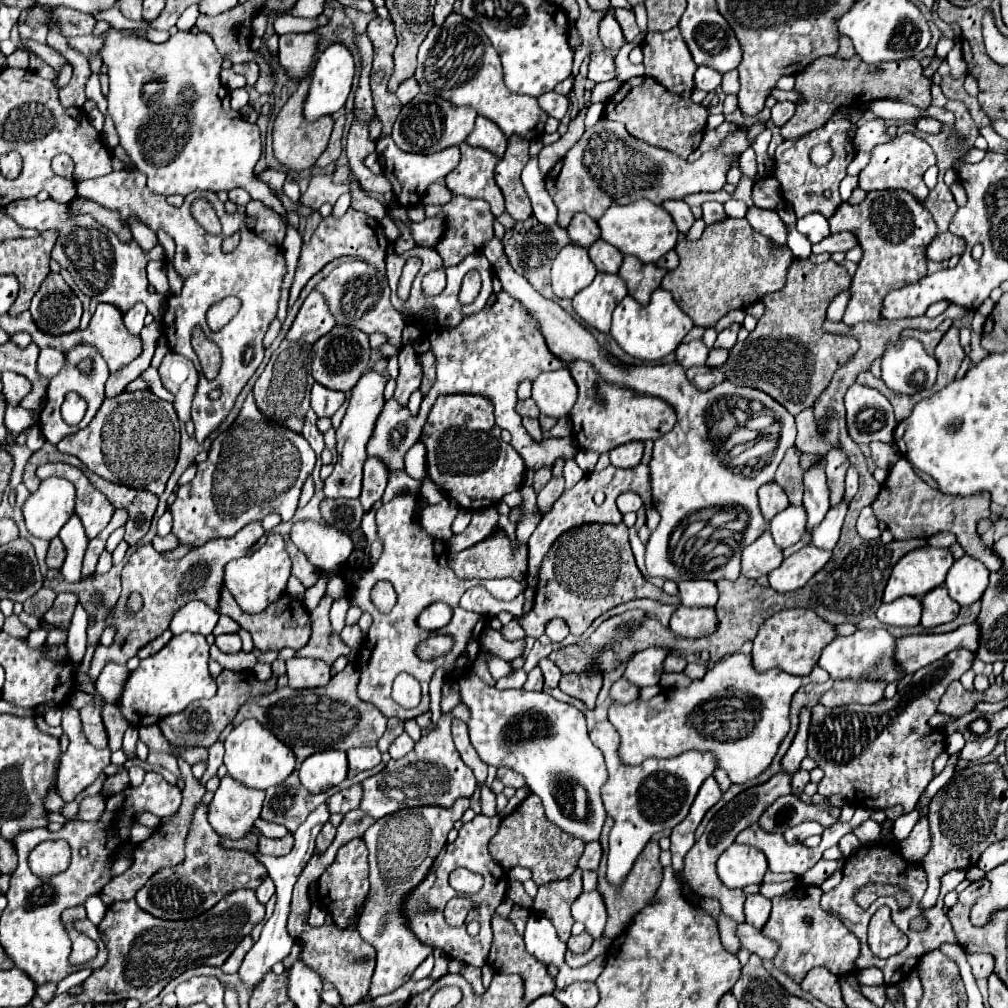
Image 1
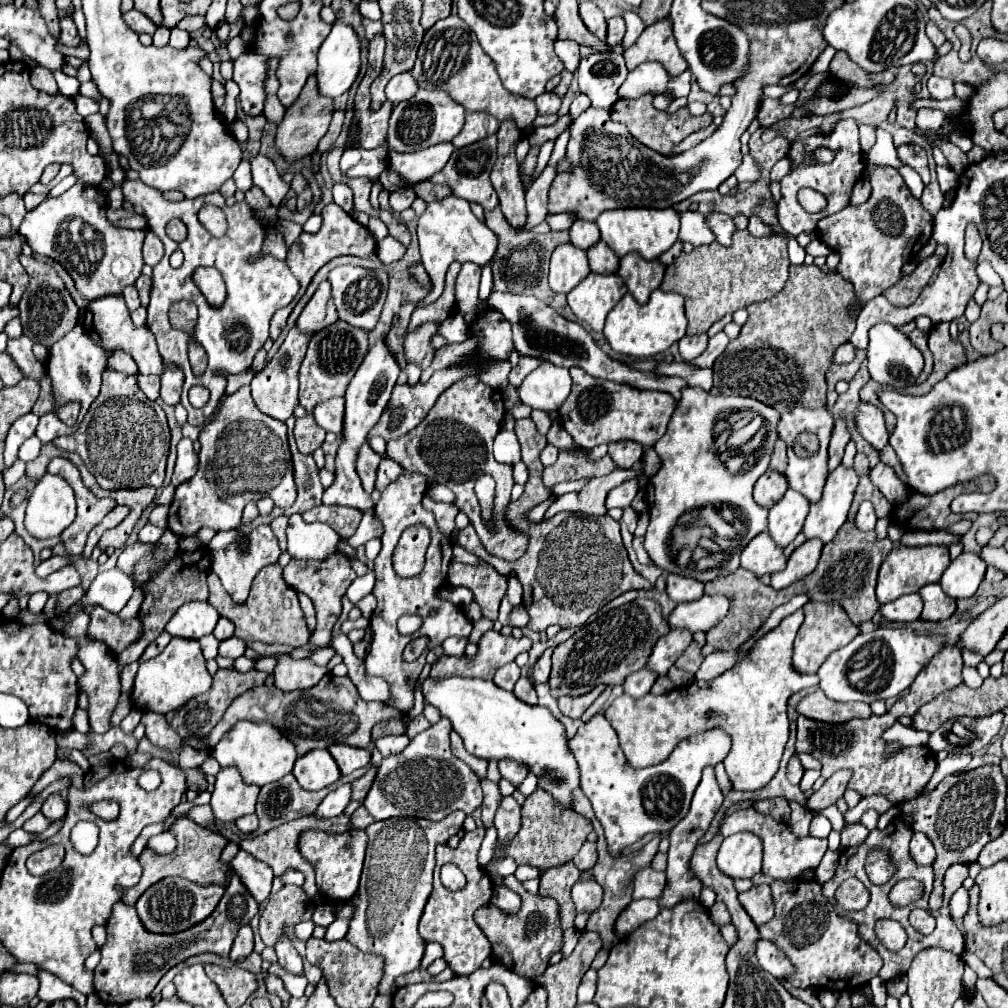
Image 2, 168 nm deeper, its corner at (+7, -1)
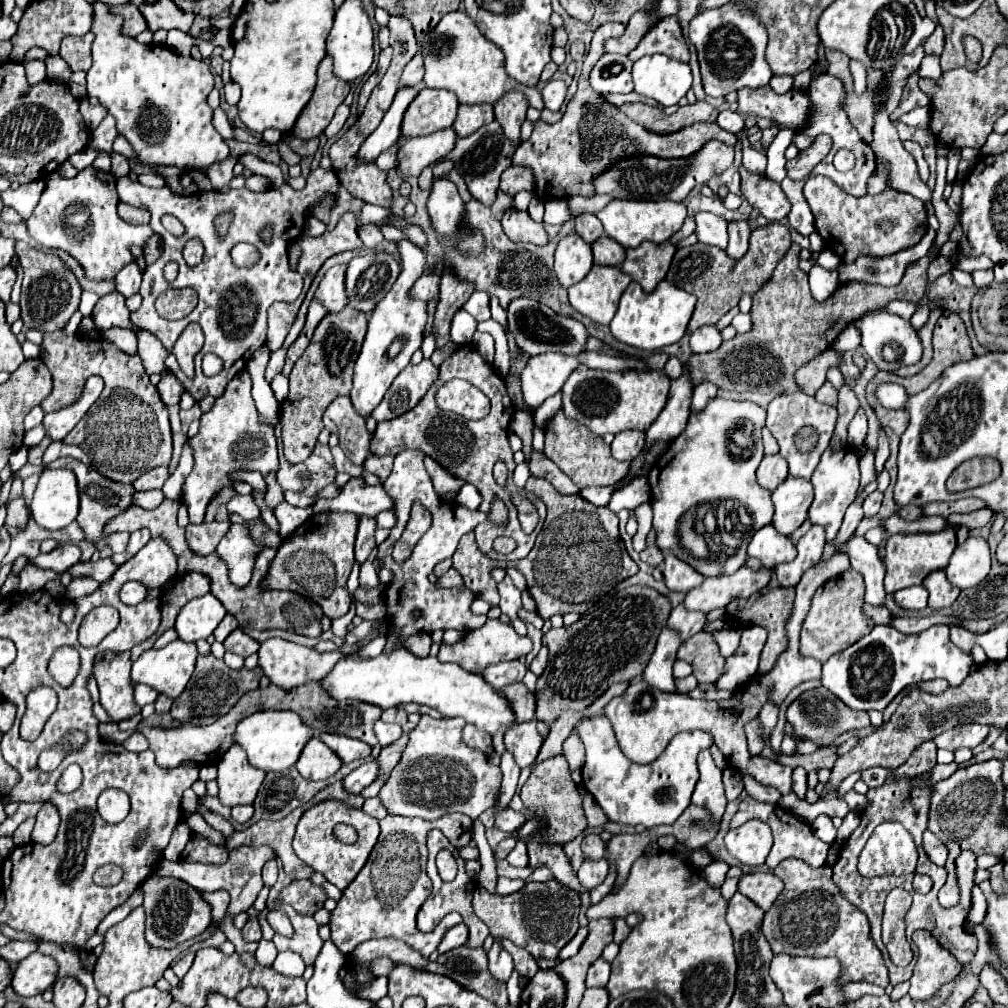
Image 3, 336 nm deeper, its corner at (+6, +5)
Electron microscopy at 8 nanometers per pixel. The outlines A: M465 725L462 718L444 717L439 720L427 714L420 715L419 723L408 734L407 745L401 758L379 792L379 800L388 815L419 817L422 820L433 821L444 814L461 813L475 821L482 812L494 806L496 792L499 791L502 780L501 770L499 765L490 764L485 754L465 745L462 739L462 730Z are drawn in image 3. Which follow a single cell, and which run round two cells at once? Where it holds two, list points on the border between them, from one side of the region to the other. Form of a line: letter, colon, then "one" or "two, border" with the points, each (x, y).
A: one

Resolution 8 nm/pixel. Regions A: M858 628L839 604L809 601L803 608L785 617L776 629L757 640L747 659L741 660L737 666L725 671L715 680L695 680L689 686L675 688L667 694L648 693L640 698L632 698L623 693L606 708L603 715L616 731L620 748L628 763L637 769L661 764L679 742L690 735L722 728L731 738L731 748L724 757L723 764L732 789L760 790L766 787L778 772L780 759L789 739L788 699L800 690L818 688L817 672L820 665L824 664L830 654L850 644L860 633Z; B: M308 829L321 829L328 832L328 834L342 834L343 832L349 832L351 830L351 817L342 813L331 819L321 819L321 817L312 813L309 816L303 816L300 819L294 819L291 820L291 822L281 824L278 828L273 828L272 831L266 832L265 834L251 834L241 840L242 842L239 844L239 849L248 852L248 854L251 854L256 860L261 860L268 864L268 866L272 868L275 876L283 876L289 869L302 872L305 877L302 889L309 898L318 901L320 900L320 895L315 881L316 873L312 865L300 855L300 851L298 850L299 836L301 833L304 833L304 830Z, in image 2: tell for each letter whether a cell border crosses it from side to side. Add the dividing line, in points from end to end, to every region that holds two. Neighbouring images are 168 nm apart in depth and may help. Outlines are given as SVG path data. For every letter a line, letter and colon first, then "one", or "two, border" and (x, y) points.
A: two, border (803, 608), (804, 619), (799, 625), (792, 642), (792, 665), (798, 671), (816, 673)
B: one

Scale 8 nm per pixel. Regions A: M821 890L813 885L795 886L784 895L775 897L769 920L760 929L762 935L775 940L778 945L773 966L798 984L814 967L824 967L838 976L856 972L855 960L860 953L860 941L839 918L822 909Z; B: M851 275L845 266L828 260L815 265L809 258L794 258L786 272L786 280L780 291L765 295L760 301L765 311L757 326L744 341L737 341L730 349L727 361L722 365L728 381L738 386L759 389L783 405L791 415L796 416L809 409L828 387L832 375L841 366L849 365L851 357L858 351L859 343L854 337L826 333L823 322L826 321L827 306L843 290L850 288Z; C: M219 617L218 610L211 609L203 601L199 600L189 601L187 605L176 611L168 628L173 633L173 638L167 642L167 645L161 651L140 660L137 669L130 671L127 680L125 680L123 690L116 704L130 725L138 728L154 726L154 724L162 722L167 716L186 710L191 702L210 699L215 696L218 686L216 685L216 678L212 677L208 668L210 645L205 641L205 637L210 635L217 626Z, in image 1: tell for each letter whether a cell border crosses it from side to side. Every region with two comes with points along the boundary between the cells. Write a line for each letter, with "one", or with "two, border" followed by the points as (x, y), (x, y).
A: one
B: one
C: two, border (174, 636), (183, 631), (196, 632), (205, 636)

